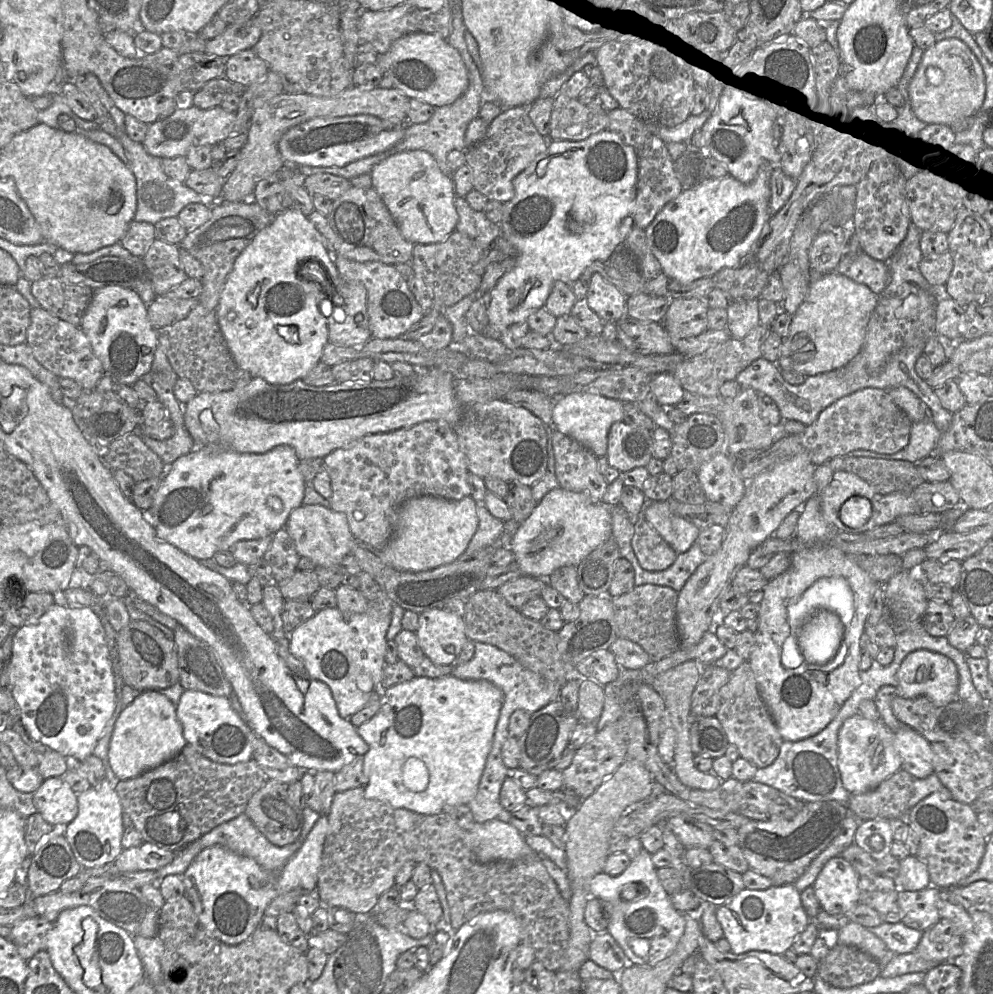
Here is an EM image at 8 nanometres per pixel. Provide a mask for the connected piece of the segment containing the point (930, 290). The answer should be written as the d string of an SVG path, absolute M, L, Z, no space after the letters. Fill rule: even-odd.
M910 223L906 237L889 259L889 281L877 296L876 307L867 325L863 348L849 363L829 372L806 376L802 384L792 385L783 378L782 371L776 363L761 357L740 372L735 380L742 388L752 388L760 394L770 396L779 408L782 421L796 420L806 426L813 423L826 407L860 389L874 387L889 390L894 387L906 387L927 406L929 417L936 426L942 432L945 431L952 421L953 414L941 405L935 389L930 387L926 380L921 379L915 371L916 360L923 354L926 342L932 336L937 336L935 329L936 306L940 301L950 298L945 285L930 285L920 273L921 233L913 223Z

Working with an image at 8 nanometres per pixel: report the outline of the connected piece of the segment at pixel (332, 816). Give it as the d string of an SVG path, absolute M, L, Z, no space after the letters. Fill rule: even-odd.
M363 787L349 789L344 792L336 792L328 813L329 829L327 832L322 862L318 872L316 885L316 894L321 901L321 906L345 908L358 916L371 916L379 897L385 891L395 886L395 877L401 866L407 861L416 863L426 863L432 870L435 870L441 876L446 891L446 898L450 909L450 921L452 927L457 931L463 924L467 923L473 917L487 911L507 910L512 912L519 922L521 944L529 945L535 954L537 961L540 961L550 971L559 971L562 966L562 958L565 954L565 943L567 942L570 931L569 901L560 894L554 880L548 874L542 864L542 856L534 853L526 844L525 837L510 823L498 820L476 823L472 829L465 831L461 829L456 822L445 813L434 815L424 815L409 811L403 808L394 808L388 803L374 799L368 799L364 795Z

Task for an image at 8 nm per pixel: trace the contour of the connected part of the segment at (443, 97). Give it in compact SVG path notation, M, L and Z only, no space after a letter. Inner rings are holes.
M414 32L396 40L389 50L378 55L379 87L402 92L434 108L453 103L467 89L469 74L459 52L439 34Z

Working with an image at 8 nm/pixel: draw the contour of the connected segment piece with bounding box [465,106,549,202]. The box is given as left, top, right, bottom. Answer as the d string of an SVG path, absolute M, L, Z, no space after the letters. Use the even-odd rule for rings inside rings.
M529 106L503 108L488 125L485 137L465 150L466 164L473 174L473 189L488 200L508 202L514 197L513 181L547 150L548 139L538 133L529 115Z

